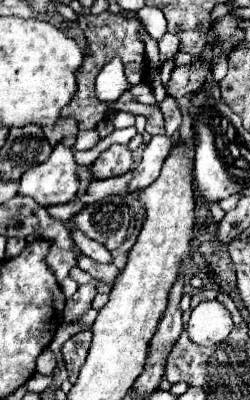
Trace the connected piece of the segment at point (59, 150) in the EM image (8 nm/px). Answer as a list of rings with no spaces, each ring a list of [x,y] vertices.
[[[58,144],[44,164],[24,172],[18,194],[34,198],[40,206],[66,204],[76,196],[80,186],[76,170],[74,150]]]

